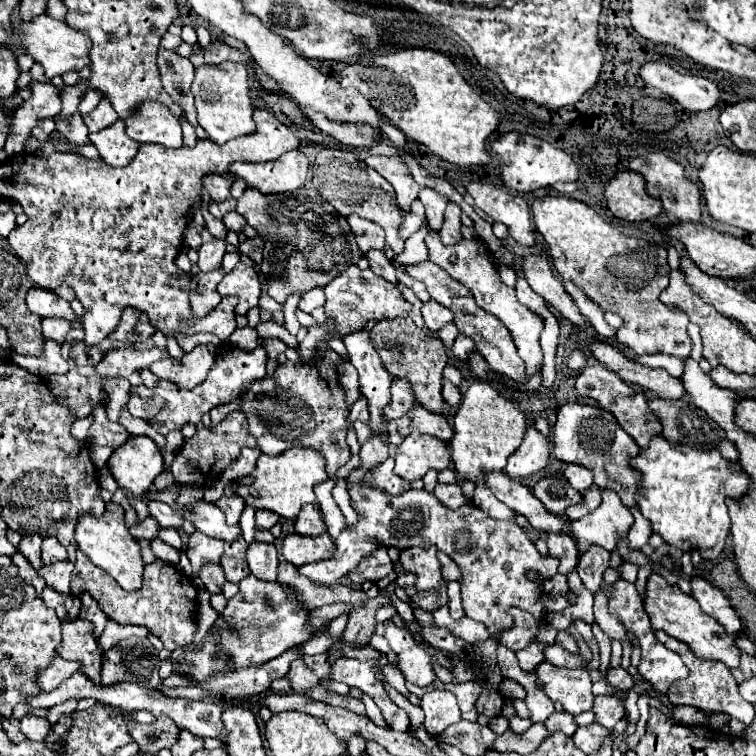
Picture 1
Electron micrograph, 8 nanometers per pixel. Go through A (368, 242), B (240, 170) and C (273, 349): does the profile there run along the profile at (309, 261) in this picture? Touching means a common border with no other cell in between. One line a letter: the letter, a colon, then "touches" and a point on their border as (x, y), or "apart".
A: touches (354, 235)
B: touches (272, 192)
C: apart

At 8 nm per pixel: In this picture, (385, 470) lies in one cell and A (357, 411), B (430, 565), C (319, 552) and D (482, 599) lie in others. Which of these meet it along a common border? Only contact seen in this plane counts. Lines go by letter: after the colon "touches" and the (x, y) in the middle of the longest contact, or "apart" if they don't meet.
A: apart
B: apart
C: apart
D: touches (383, 491)

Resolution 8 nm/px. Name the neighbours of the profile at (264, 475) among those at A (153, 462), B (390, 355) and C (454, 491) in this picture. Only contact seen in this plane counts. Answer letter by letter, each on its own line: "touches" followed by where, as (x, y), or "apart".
A: apart
B: apart
C: apart

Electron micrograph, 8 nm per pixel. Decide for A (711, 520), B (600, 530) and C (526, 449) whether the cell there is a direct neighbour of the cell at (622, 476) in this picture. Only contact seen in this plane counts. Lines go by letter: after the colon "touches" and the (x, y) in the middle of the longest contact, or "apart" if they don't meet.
A: touches (640, 476)
B: touches (617, 496)
C: touches (551, 447)

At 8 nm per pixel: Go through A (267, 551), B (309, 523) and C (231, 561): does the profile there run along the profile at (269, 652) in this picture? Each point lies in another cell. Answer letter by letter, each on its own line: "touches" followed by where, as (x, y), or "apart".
A: touches (262, 579)
B: apart
C: touches (244, 578)

